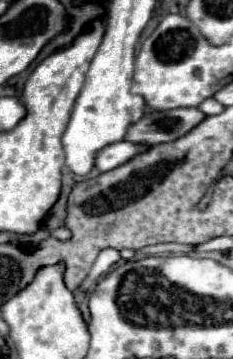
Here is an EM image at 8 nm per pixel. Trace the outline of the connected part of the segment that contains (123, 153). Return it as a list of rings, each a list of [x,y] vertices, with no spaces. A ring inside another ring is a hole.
[[[115,142],[113,146],[105,146],[105,150],[97,152],[95,168],[99,172],[109,172],[109,170],[125,164],[129,158],[133,158],[141,150],[147,150],[147,146],[137,146],[131,142]]]

